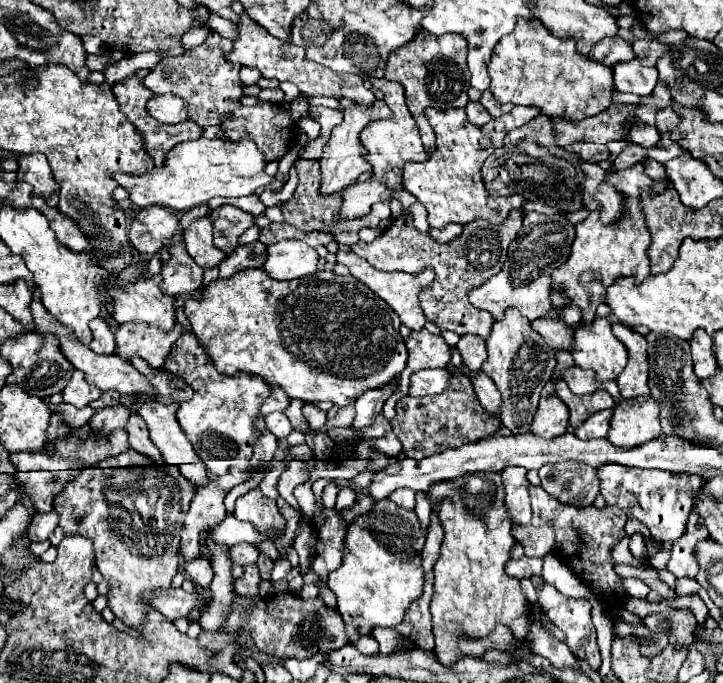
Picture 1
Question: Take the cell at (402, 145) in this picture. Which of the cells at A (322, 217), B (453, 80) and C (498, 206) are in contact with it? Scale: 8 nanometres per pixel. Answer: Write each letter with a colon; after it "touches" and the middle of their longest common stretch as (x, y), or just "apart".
A: touches (362, 215)
B: touches (416, 126)
C: touches (406, 163)

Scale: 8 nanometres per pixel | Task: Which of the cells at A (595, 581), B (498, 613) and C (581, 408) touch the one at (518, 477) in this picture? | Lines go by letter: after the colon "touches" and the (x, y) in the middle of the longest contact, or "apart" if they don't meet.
A: touches (530, 503)
B: touches (504, 499)
C: apart

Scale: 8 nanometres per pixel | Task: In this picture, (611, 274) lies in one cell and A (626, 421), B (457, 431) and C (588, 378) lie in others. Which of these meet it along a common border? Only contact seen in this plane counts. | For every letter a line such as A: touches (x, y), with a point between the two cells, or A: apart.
A: apart
B: apart
C: apart

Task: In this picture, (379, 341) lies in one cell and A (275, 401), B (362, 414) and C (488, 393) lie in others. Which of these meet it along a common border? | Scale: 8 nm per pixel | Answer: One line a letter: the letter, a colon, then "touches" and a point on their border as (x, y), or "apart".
A: touches (282, 390)
B: touches (372, 389)
C: apart

